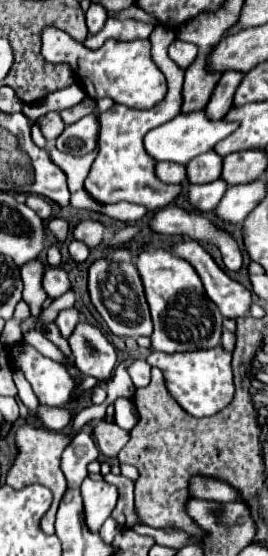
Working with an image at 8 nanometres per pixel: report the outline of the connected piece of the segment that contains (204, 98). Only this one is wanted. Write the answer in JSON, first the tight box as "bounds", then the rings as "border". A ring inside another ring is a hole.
{"bounds":[183,50,221,112],"border":[[[209,50],[199,54],[195,62],[185,70],[185,84],[183,84],[183,112],[203,110],[221,78],[221,72],[209,72],[205,68]]]}

